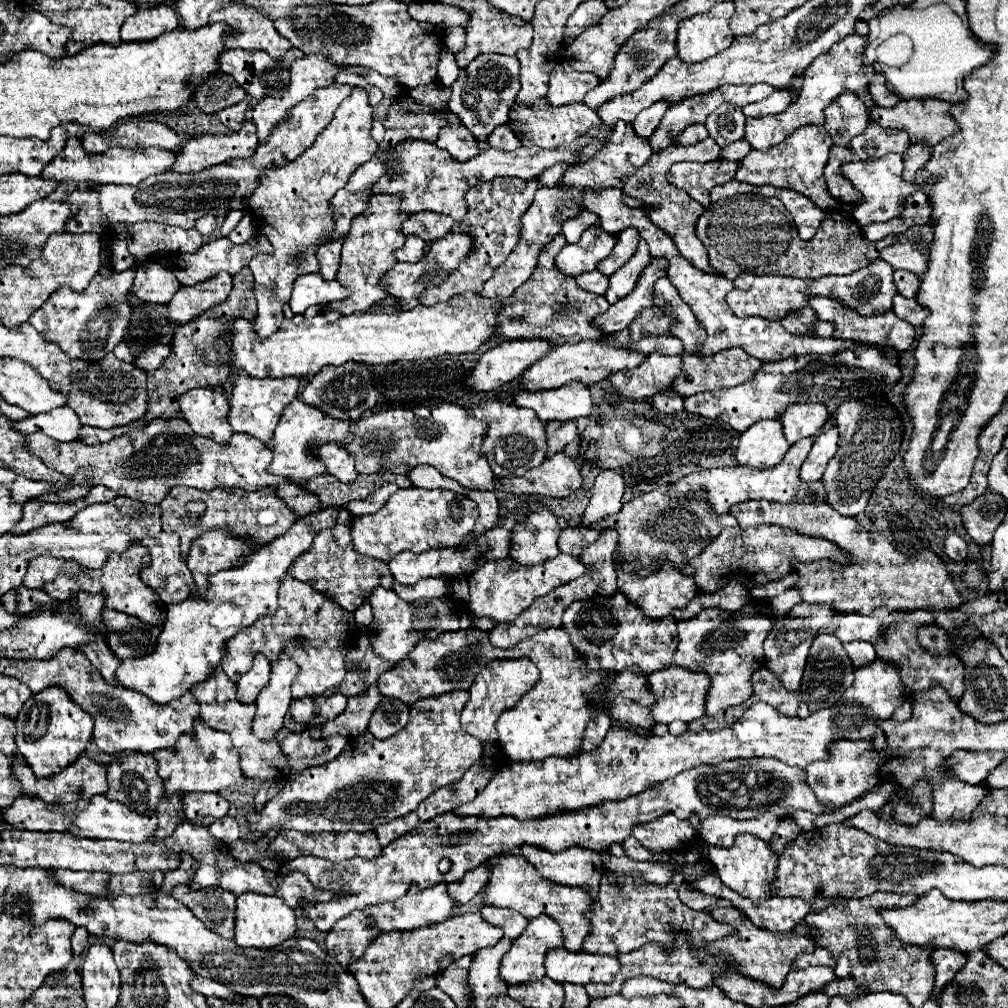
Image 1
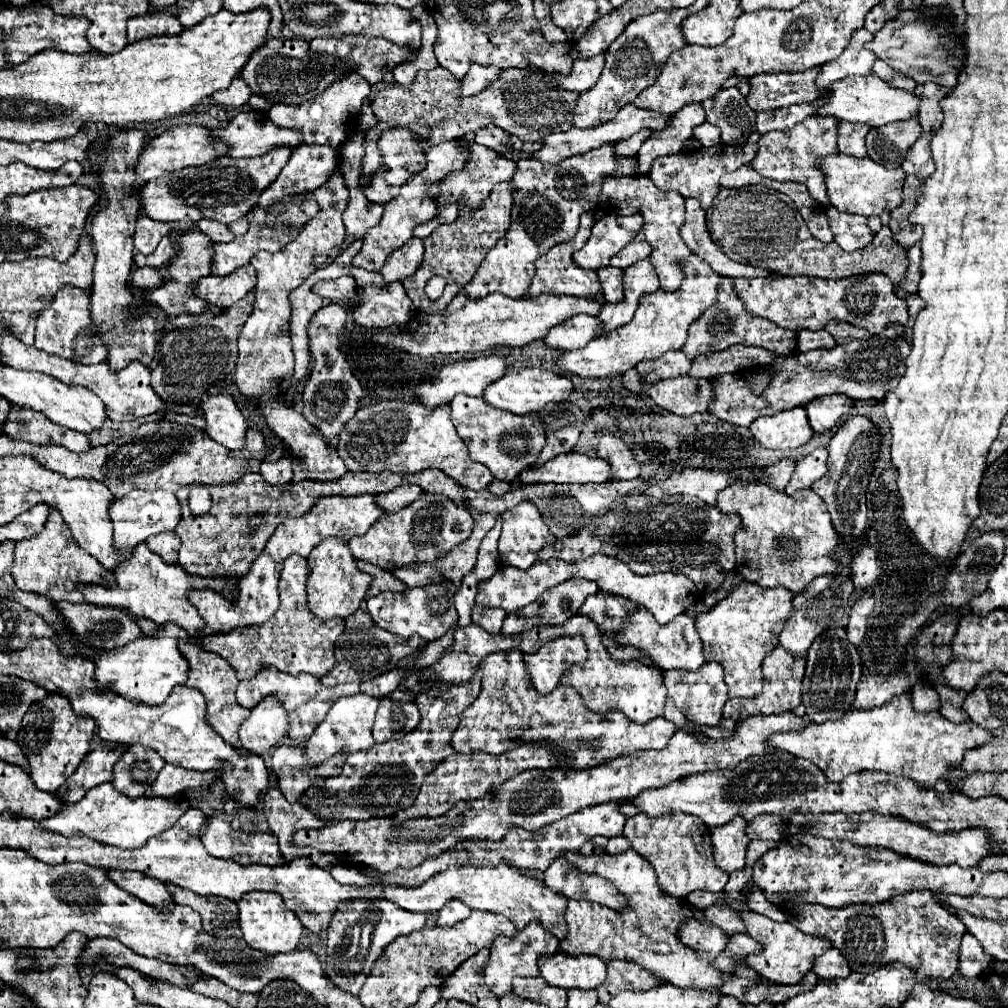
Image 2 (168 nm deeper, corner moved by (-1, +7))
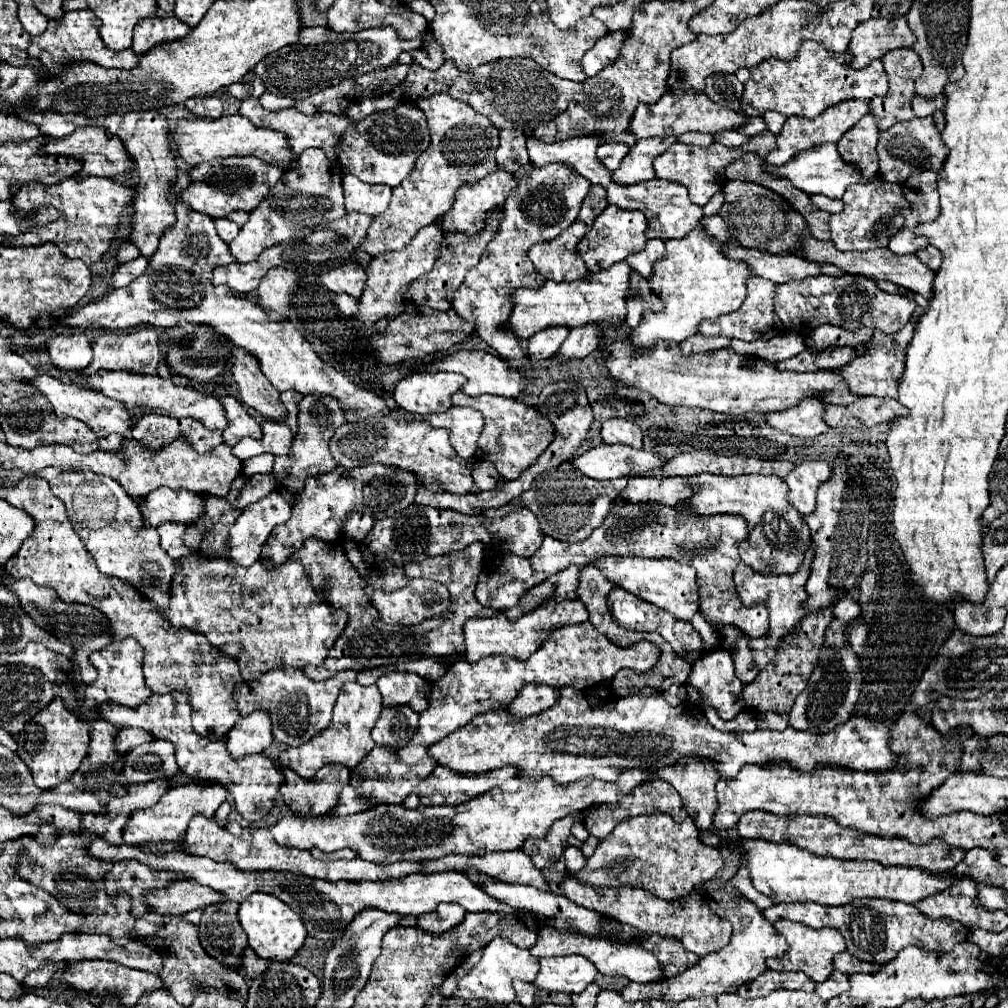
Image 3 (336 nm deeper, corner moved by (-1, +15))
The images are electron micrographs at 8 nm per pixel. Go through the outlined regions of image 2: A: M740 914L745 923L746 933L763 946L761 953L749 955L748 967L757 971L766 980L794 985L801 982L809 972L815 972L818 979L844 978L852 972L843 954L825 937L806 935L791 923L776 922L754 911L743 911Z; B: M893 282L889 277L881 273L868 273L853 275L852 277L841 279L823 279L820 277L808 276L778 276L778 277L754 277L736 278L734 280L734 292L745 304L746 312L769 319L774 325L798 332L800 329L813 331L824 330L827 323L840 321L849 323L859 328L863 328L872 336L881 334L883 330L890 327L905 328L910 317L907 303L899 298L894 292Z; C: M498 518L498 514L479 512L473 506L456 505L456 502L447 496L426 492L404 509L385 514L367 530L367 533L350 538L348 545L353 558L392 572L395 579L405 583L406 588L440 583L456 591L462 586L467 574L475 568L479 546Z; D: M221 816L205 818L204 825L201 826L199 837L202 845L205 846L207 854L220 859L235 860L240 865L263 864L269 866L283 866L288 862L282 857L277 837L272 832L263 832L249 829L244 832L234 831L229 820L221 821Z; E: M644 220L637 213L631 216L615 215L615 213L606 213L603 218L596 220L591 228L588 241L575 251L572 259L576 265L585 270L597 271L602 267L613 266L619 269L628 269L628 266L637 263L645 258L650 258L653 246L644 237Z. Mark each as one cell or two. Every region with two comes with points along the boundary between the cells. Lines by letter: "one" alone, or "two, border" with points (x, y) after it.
A: two, border (832, 947), (813, 961), (812, 971)
B: one
C: two, border (466, 507), (473, 526), (464, 541), (432, 561), (400, 566), (391, 571)
D: one
E: two, border (642, 229), (609, 261), (610, 265)

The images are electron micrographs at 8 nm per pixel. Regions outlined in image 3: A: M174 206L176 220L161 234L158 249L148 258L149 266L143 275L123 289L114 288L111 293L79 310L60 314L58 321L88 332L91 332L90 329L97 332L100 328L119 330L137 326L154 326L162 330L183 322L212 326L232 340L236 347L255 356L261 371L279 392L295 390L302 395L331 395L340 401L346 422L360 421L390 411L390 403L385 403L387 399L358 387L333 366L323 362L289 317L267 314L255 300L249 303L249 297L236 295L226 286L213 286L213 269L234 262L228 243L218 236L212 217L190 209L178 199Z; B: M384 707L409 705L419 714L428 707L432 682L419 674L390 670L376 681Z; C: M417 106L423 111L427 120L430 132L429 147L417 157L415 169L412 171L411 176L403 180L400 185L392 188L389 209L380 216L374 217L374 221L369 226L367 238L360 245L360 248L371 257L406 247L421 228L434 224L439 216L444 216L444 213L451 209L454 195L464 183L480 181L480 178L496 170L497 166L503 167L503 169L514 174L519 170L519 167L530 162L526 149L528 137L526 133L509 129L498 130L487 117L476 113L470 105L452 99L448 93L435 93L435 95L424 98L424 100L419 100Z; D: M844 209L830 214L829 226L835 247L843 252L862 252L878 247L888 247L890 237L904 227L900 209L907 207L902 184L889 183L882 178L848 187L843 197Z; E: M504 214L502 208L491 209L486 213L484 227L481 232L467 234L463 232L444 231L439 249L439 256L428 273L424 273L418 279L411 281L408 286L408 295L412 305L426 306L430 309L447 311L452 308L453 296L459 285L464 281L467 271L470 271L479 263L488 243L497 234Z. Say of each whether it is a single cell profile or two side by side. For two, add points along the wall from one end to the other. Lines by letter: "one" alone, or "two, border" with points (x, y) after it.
A: one
B: one
C: two, border (499, 130), (494, 153), (497, 165)
D: one
E: one

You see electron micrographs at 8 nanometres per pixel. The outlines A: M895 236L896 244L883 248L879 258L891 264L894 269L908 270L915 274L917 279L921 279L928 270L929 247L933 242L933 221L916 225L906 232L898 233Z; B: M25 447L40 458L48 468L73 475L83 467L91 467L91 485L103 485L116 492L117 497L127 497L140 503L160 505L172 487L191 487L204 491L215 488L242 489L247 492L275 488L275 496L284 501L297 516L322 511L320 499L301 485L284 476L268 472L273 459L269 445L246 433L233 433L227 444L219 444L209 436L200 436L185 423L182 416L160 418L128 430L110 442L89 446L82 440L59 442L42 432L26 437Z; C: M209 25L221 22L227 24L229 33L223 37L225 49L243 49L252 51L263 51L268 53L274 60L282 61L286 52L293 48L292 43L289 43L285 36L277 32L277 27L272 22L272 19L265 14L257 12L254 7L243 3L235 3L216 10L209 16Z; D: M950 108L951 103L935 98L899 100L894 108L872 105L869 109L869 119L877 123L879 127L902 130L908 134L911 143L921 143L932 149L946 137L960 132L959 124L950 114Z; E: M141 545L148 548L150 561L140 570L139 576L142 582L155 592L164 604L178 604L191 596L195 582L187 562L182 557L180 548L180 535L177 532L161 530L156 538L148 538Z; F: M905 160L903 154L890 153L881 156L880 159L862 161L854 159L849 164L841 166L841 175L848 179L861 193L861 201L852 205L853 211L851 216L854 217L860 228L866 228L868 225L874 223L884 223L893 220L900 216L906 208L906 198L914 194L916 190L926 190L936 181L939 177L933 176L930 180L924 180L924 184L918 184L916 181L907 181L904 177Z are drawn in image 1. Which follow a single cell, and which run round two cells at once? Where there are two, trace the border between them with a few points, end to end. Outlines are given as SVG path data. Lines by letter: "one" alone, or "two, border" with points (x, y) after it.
A: one
B: one
C: one
D: one
E: one
F: one

